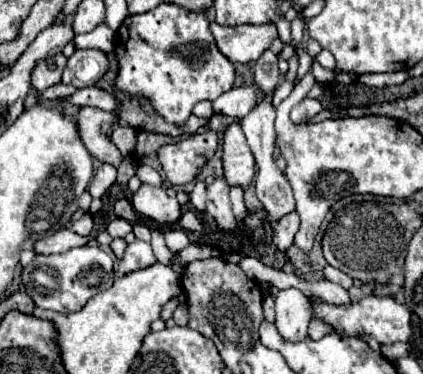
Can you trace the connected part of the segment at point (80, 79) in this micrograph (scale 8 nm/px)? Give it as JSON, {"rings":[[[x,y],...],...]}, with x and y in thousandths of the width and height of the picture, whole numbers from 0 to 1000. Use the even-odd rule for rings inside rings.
{"rings":[[[182,131],[149,190],[149,222],[182,238],[225,227],[253,190],[253,152],[229,131]]]}

